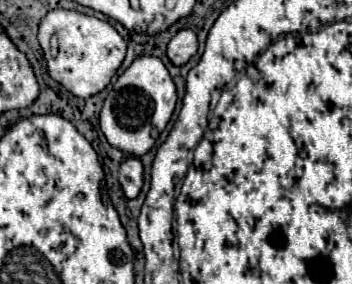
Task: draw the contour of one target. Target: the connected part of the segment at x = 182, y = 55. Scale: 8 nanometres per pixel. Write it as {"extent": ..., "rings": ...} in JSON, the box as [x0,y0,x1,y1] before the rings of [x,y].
{"extent":[166,29,198,67],"rings":[[[190,29],[178,31],[178,33],[170,39],[170,43],[168,43],[168,47],[166,47],[166,55],[168,55],[170,63],[176,65],[176,67],[186,65],[186,63],[196,55],[196,51],[198,51],[196,33],[190,31]]]}

